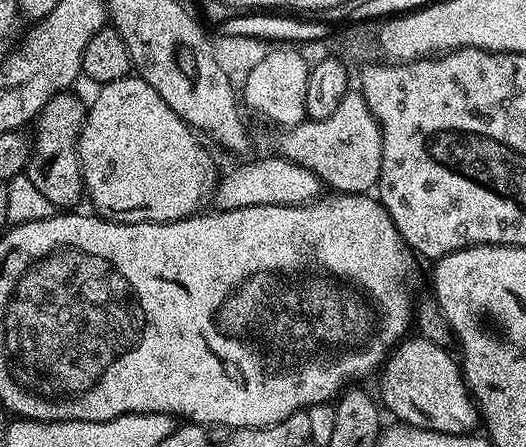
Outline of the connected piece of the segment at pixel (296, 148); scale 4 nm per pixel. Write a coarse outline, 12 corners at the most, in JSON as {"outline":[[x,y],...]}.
{"outline":[[361,93],[289,127],[281,157],[331,191],[377,187],[382,130]]}

